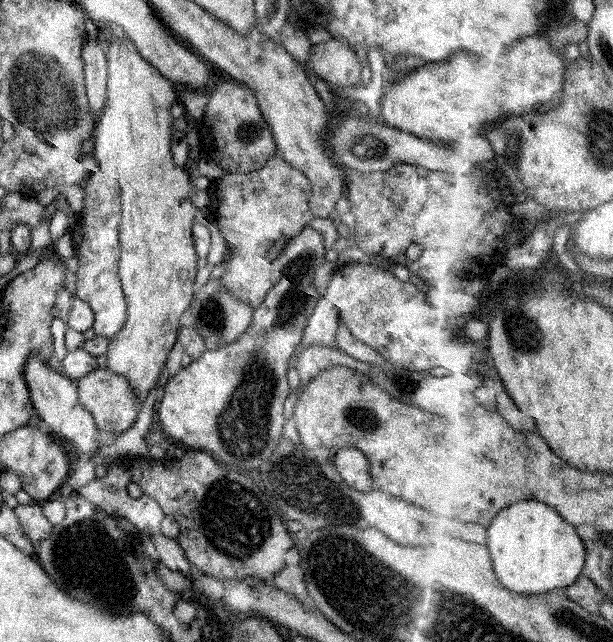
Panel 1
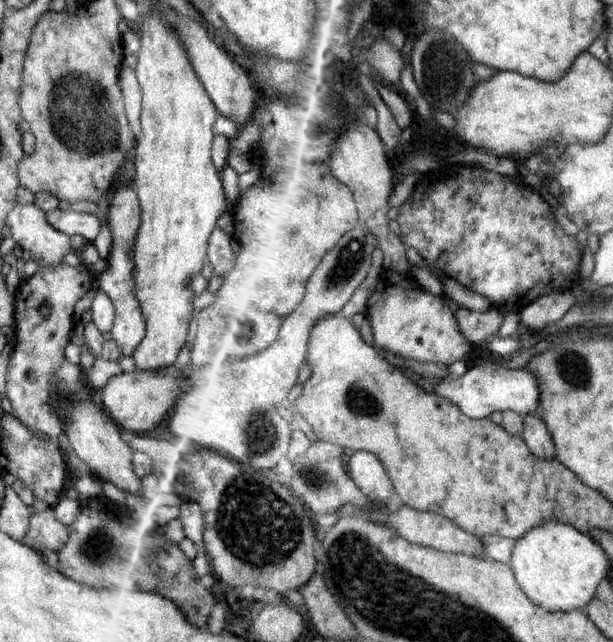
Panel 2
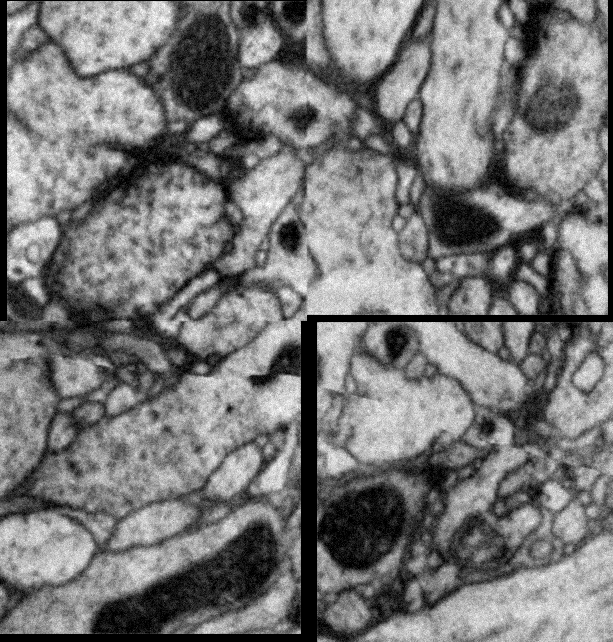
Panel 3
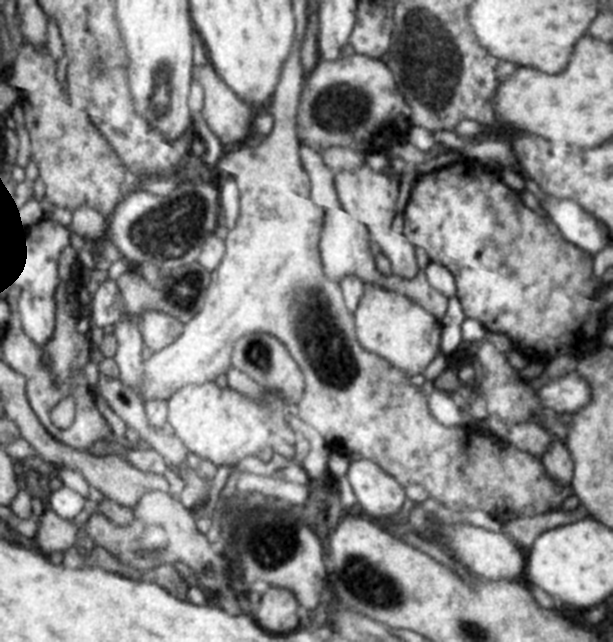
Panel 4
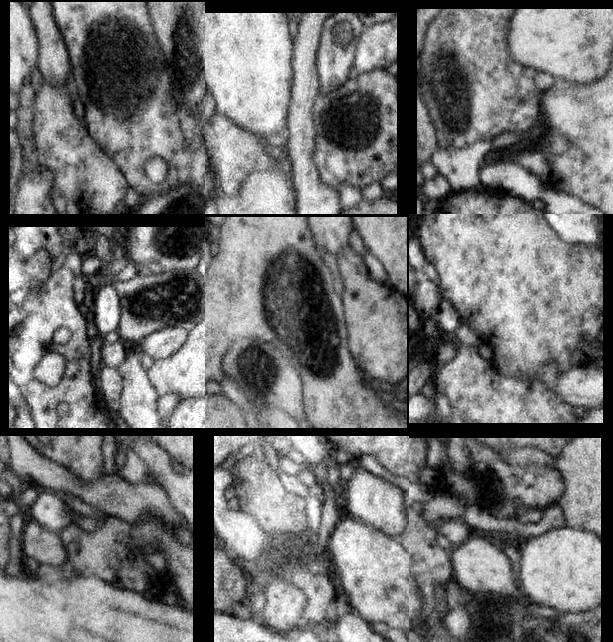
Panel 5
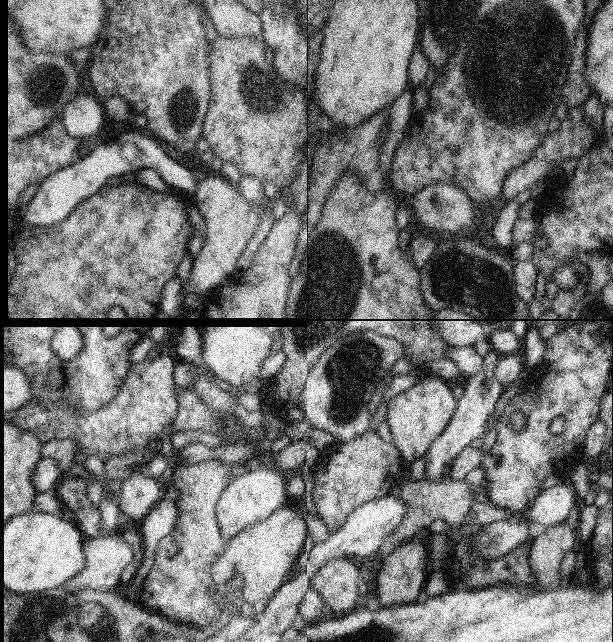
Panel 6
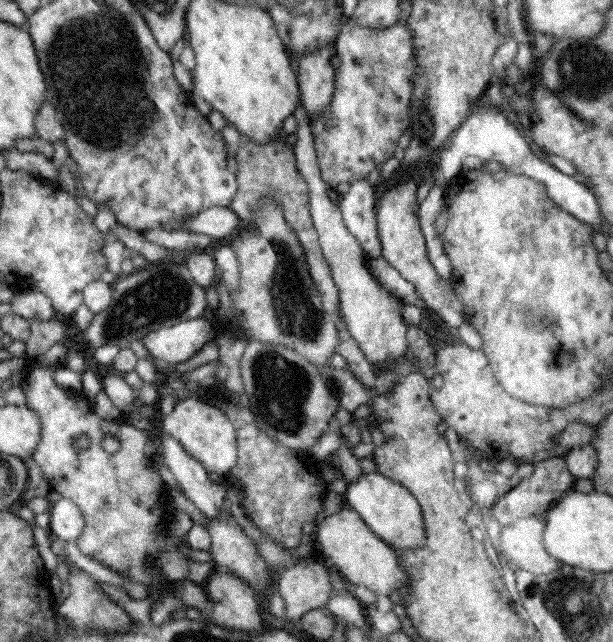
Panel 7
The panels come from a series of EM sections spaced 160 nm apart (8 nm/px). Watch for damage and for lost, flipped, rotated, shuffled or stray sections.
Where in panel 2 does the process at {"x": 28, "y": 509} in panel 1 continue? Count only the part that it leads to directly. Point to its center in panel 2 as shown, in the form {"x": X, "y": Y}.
{"x": 44, "y": 533}

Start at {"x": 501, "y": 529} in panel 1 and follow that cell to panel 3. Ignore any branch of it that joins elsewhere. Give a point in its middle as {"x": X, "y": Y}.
{"x": 35, "y": 549}

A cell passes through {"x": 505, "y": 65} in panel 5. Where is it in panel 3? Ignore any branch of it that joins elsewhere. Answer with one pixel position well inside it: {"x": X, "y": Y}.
{"x": 192, "y": 74}

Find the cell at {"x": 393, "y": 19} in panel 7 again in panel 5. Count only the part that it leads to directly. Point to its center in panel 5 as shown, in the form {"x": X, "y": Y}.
{"x": 382, "y": 45}

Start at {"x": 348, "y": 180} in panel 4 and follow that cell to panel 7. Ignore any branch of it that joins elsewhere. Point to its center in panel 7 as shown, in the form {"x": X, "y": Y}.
{"x": 403, "y": 245}

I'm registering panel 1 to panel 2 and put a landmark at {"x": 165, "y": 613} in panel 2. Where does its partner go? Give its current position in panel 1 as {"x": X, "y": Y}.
{"x": 156, "y": 620}

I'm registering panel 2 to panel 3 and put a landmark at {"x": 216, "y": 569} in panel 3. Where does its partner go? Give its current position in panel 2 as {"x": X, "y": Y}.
{"x": 397, "y": 587}

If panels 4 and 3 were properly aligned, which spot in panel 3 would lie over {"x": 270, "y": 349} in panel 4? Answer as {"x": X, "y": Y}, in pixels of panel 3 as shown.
{"x": 371, "y": 348}

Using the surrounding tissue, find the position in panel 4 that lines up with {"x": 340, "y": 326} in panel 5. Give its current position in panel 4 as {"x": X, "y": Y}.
{"x": 351, "y": 326}

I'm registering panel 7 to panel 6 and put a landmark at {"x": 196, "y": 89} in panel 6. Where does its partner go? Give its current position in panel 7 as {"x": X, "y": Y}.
{"x": 413, "y": 82}

